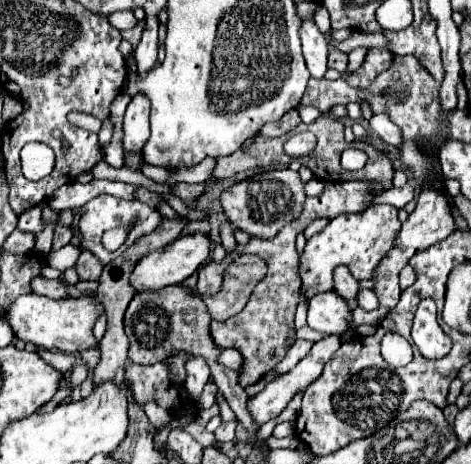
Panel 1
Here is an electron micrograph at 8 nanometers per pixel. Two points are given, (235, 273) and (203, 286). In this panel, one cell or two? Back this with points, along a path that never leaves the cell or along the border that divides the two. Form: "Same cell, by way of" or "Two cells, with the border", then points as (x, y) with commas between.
Two cells, with the border (201, 295), (216, 295), (218, 292), (220, 292), (223, 284), (224, 272), (226, 271), (226, 268), (228, 268), (228, 266), (231, 264), (232, 258)

